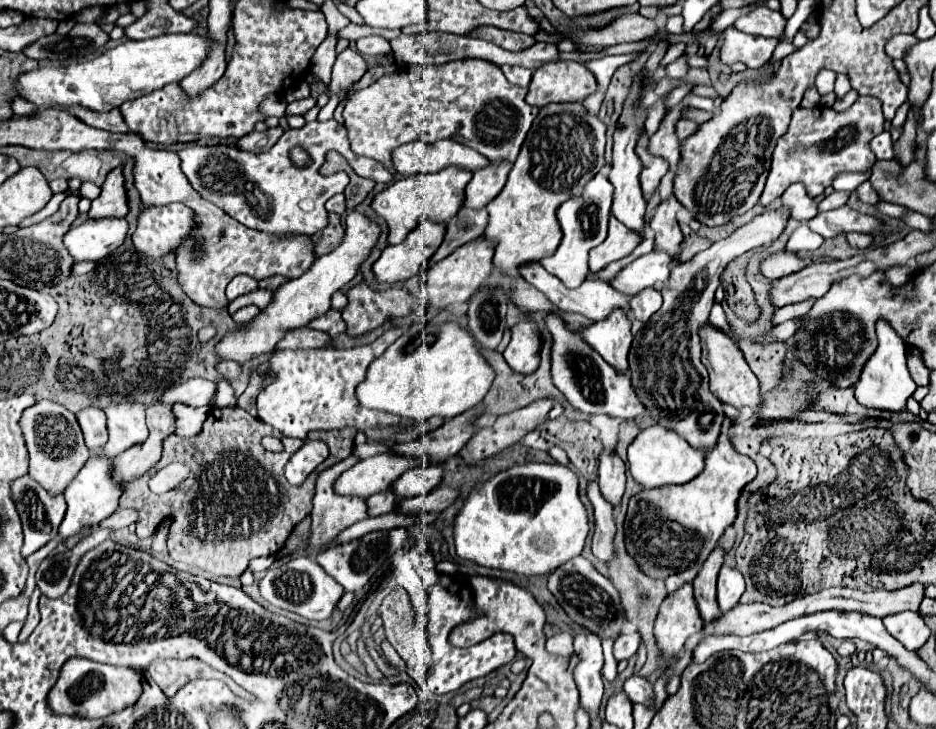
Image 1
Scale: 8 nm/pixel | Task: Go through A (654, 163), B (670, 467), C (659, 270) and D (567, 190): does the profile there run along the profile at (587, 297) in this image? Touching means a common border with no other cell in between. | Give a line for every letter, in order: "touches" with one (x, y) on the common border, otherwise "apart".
A: apart
B: apart
C: touches (615, 289)
D: touches (526, 263)

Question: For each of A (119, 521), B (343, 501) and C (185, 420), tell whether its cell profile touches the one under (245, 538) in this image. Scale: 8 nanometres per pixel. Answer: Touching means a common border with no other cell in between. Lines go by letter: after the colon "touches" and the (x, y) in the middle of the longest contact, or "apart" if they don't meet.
A: touches (132, 508)
B: touches (318, 477)
C: touches (200, 429)

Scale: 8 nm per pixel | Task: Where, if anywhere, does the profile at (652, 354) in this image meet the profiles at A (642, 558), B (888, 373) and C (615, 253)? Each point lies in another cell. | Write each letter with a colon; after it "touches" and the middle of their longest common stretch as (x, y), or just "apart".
A: touches (716, 441)
B: apart
C: apart

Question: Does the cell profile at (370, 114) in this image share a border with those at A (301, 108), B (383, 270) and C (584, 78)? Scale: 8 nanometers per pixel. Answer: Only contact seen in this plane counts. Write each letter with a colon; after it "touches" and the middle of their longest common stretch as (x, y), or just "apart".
A: apart
B: apart
C: touches (527, 102)

